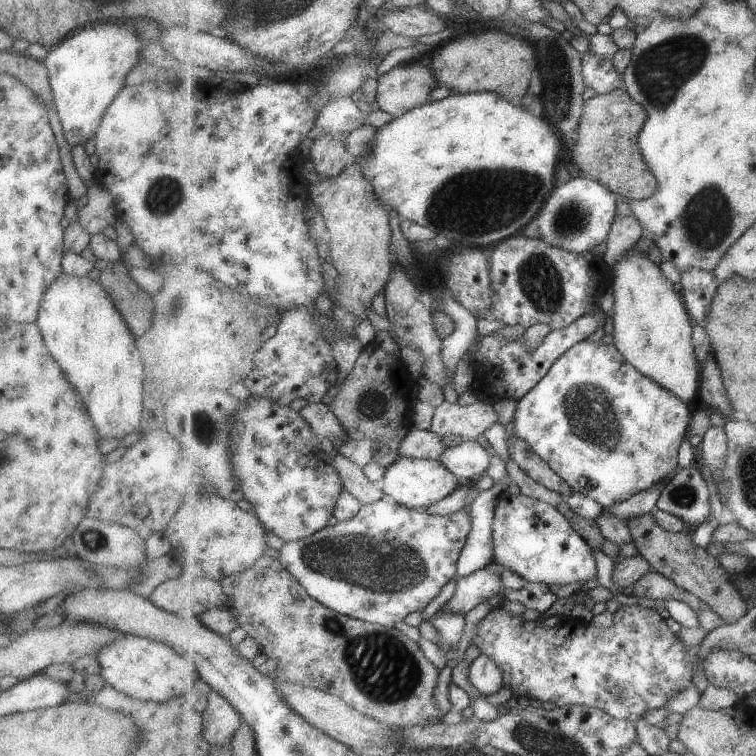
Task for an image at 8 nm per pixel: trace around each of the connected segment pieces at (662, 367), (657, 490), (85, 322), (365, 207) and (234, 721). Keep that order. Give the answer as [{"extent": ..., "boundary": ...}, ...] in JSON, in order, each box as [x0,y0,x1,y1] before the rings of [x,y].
[{"extent":[613,245,702,404],"boundary":[[[638,245],[630,249],[615,266],[613,271],[616,273],[614,278],[614,309],[617,313],[613,314],[614,324],[614,344],[626,355],[634,366],[638,367],[647,377],[653,378],[662,386],[674,391],[687,404],[692,400],[698,400],[701,392],[702,366],[700,366],[697,355],[697,346],[693,341],[695,322],[689,313],[684,296],[676,290],[674,282],[668,280],[664,270],[660,265],[651,259],[646,251],[638,249]]]},{"extent":[606,473,676,522],"boundary":[[[674,473],[669,479],[662,481],[651,489],[642,491],[633,496],[629,501],[614,505],[606,510],[607,515],[616,515],[626,522],[637,516],[652,512],[657,509],[658,501],[664,492],[665,486],[676,476]]]},{"extent":[35,272,144,439],"boundary":[[[63,272],[46,287],[35,322],[50,354],[58,361],[70,384],[79,392],[80,402],[85,404],[102,439],[122,438],[131,432],[138,432],[144,404],[144,365],[141,352],[137,347],[137,337],[132,334],[125,318],[114,304],[112,295],[100,282],[88,276],[79,277]]]},{"extent":[310,159,393,319],"boundary":[[[360,159],[342,174],[310,184],[310,198],[324,216],[328,228],[325,243],[330,246],[331,258],[344,282],[338,286],[338,305],[348,307],[354,314],[366,319],[366,310],[378,292],[386,291],[393,271],[392,207],[381,201],[374,192],[375,186],[362,168]]]},{"extent":[205,690,245,748],"boundary":[[[213,690],[205,713],[205,735],[212,748],[232,746],[236,733],[245,723],[243,714],[218,691]]]}]

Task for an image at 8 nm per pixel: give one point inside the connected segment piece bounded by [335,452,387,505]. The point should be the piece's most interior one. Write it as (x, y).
(356, 480)

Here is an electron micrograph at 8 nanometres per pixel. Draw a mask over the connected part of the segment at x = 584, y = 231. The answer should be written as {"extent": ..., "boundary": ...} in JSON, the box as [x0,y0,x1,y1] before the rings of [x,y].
{"extent":[533,176,618,253],"boundary":[[[579,176],[556,188],[533,224],[539,228],[540,238],[550,246],[554,243],[575,253],[585,253],[608,240],[618,207],[618,195],[609,186],[590,176]]]}

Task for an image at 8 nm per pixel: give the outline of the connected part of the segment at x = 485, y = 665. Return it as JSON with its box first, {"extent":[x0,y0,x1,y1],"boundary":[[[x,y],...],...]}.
{"extent":[471,654,505,696],"boundary":[[[481,654],[472,663],[471,681],[482,695],[492,696],[500,692],[505,684],[505,674],[497,662],[486,654]]]}

